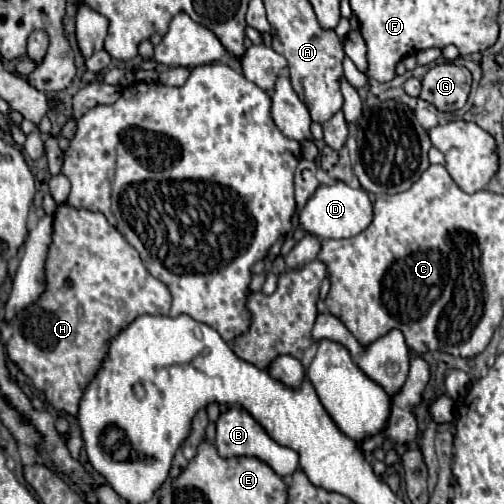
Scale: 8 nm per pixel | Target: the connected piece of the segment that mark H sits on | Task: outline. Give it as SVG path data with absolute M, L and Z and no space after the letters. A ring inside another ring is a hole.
M59 204L53 214L53 238L45 262L45 290L27 308L23 308L13 320L13 336L7 340L7 354L19 366L19 370L31 378L33 386L45 392L47 402L63 414L77 416L79 400L87 380L99 370L101 360L107 354L109 340L141 314L169 314L171 294L169 288L153 278L143 266L139 252L113 228L101 212L85 208L73 208Z

